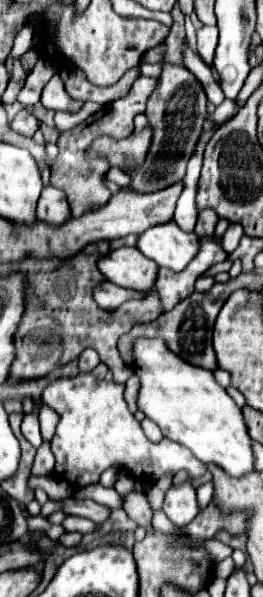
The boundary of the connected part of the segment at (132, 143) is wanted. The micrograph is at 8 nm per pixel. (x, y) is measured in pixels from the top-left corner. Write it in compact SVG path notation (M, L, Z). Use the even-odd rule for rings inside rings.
M138 114L134 118L134 130L131 137L113 141L111 137L99 137L93 143L93 153L107 153L111 167L127 171L129 167L139 167L149 149L149 123L147 117Z

